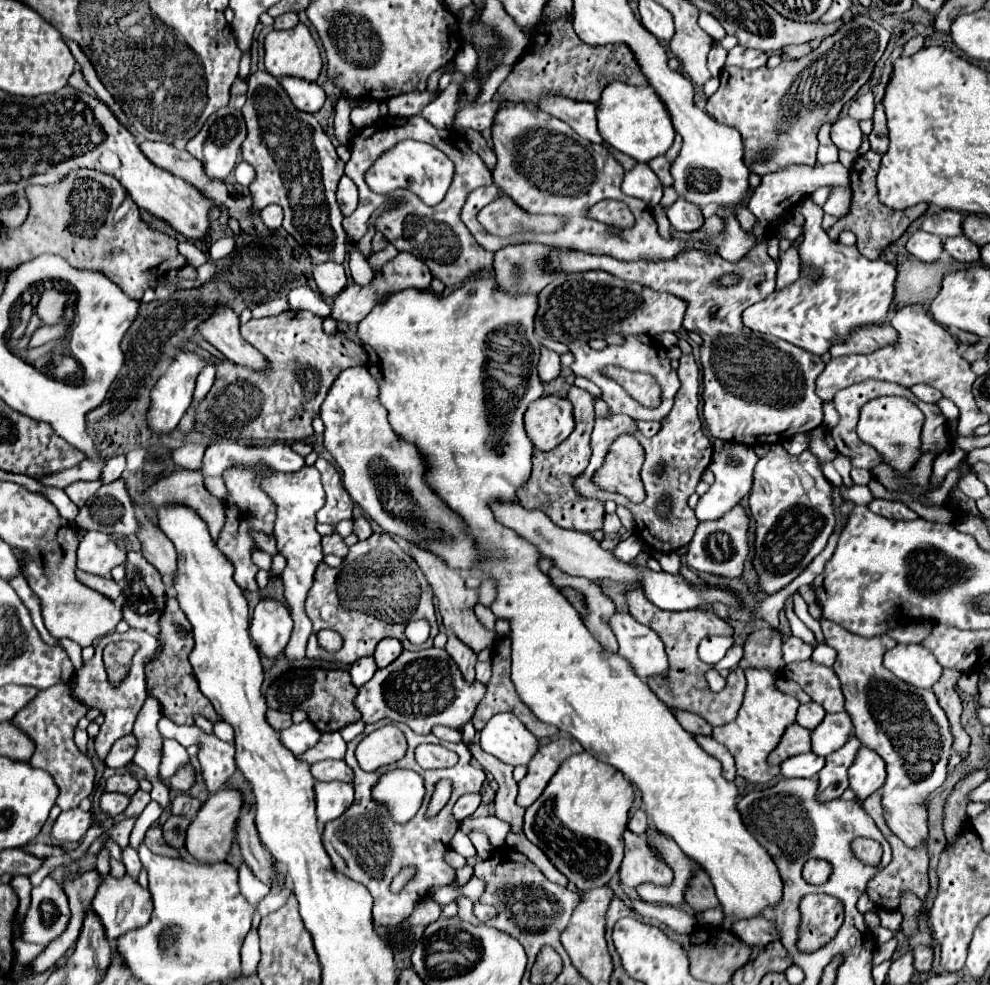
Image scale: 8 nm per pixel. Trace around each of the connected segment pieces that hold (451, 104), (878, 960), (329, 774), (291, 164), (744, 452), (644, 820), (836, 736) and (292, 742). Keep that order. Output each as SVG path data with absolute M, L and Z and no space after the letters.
M452 82L434 102L430 102L422 110L422 116L432 126L436 126L440 130L450 130L452 122L454 122L454 114L456 114L456 92L458 92L458 84Z
M886 942L886 944L878 946L878 948L876 948L876 952L874 952L874 966L878 966L878 964L882 964L882 962L890 960L890 958L892 958L894 948L896 948L896 942Z
M320 760L312 764L312 776L318 782L332 782L332 780L340 780L340 782L352 782L354 780L354 772L352 768L348 768L348 764L344 760Z
M256 70L248 78L248 100L242 108L248 136L242 144L242 160L248 162L256 170L254 182L248 186L252 194L254 210L262 210L268 204L278 204L284 210L282 228L310 254L312 266L320 266L324 262L346 262L346 234L342 230L342 214L336 202L336 186L344 174L344 162L338 158L336 148L332 146L330 138L324 134L322 126L312 114L304 114L296 110L280 86L280 82L270 76L266 70Z
M726 442L726 448L724 450L714 452L712 462L710 462L710 470L714 472L716 480L710 486L710 490L700 498L698 506L694 508L696 518L698 520L716 520L722 514L726 514L732 506L736 506L746 494L750 494L752 474L754 474L756 462L758 462L758 456L754 454L754 450L750 446L736 444L736 442Z
M638 808L634 812L634 816L632 816L632 820L628 822L628 830L634 832L634 834L644 834L646 828L648 828L648 816L646 816L646 812L642 808Z
M846 712L826 714L820 726L812 730L812 752L816 756L828 756L838 750L852 734L852 720Z
M304 720L300 724L294 724L280 732L284 746L288 746L294 754L304 754L306 750L314 748L320 742L322 732L316 730L316 726L310 720Z

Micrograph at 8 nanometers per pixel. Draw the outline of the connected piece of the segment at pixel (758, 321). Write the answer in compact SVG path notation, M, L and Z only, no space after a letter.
M810 198L800 202L798 210L806 218L800 258L804 266L814 270L814 278L808 278L804 272L800 272L796 282L746 308L742 312L742 322L754 332L778 336L794 346L822 356L832 344L844 342L856 328L886 322L886 314L894 296L896 268L884 260L864 258L856 246L844 246L830 240L820 226L820 214L812 214L822 212L822 208Z

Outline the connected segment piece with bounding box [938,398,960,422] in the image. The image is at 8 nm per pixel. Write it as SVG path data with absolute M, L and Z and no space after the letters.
M942 398L940 402L938 402L938 408L942 410L942 414L948 418L948 420L958 420L960 418L960 412L958 412L958 408L948 400L948 398Z

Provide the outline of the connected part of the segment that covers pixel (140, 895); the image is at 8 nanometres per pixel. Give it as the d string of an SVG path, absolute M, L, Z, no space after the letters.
M101 848L97 855L96 869L104 880L102 880L100 888L96 890L96 896L92 900L92 910L100 916L104 928L106 928L108 940L114 944L128 930L138 930L138 928L142 928L142 926L146 926L150 922L150 916L152 916L152 898L150 898L150 892L142 890L140 884L134 878L130 878L130 876L124 876L122 880L110 878L109 860L109 852L105 848Z

